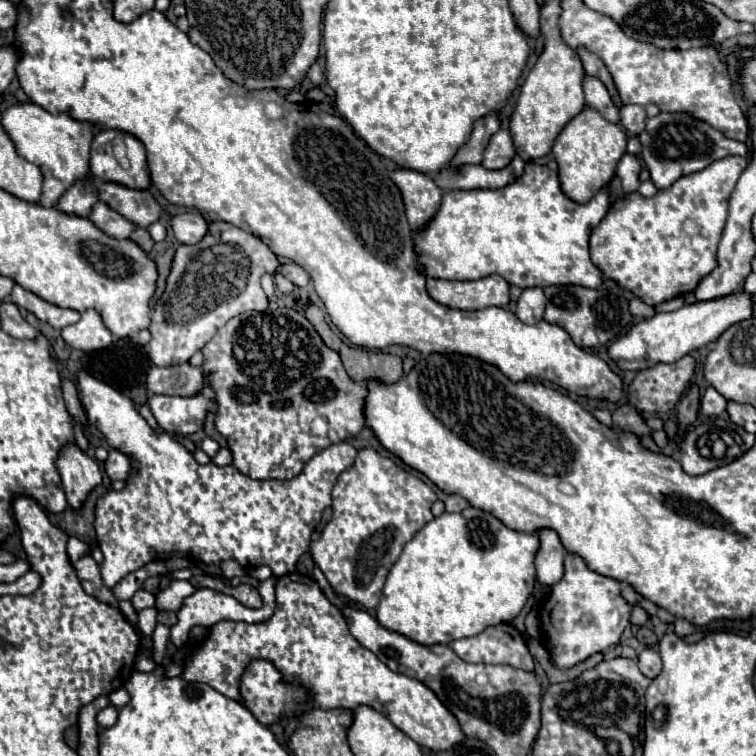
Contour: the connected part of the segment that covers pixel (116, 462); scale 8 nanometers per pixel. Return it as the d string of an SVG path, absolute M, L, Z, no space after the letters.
M110 450L108 458L104 462L104 470L110 480L126 480L126 476L130 472L130 462L122 452Z

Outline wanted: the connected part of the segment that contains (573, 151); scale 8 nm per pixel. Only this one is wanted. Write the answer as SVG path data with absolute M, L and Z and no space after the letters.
M584 108L576 118L572 118L566 128L558 134L552 158L558 162L558 178L562 192L578 202L586 204L596 192L610 184L616 174L616 164L626 152L626 134L618 124L604 120L598 112Z

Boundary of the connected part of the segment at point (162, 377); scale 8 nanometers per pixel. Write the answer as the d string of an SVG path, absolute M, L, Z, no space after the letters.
M186 364L170 368L150 368L146 376L146 388L152 394L164 396L196 396L204 388L202 370Z

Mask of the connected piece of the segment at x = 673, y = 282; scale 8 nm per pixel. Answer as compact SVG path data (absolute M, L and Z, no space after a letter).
M726 156L702 172L682 176L674 186L656 192L652 198L644 198L642 194L634 192L622 200L616 200L590 234L590 258L594 266L602 272L604 278L614 280L624 290L634 292L650 306L658 306L660 302L694 292L698 282L718 266L716 248L728 218L728 200L746 164L748 158Z

